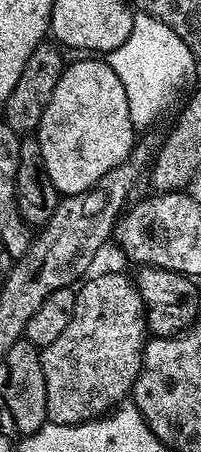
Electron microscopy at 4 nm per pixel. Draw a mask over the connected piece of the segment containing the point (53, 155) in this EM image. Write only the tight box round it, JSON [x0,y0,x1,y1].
[35,56,135,195]

